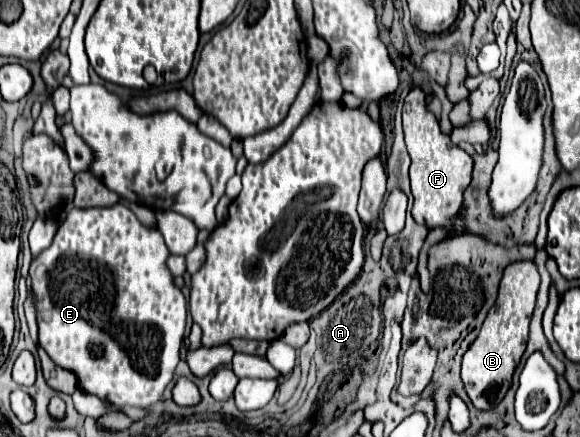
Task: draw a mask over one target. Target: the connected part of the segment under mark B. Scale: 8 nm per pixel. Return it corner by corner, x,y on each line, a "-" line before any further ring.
528,260
514,262
504,270
498,300
488,312
478,338
470,344
462,360
464,388
478,410
494,408
510,388
512,374
526,350
528,324
536,306
538,286
540,286
540,274
534,262

